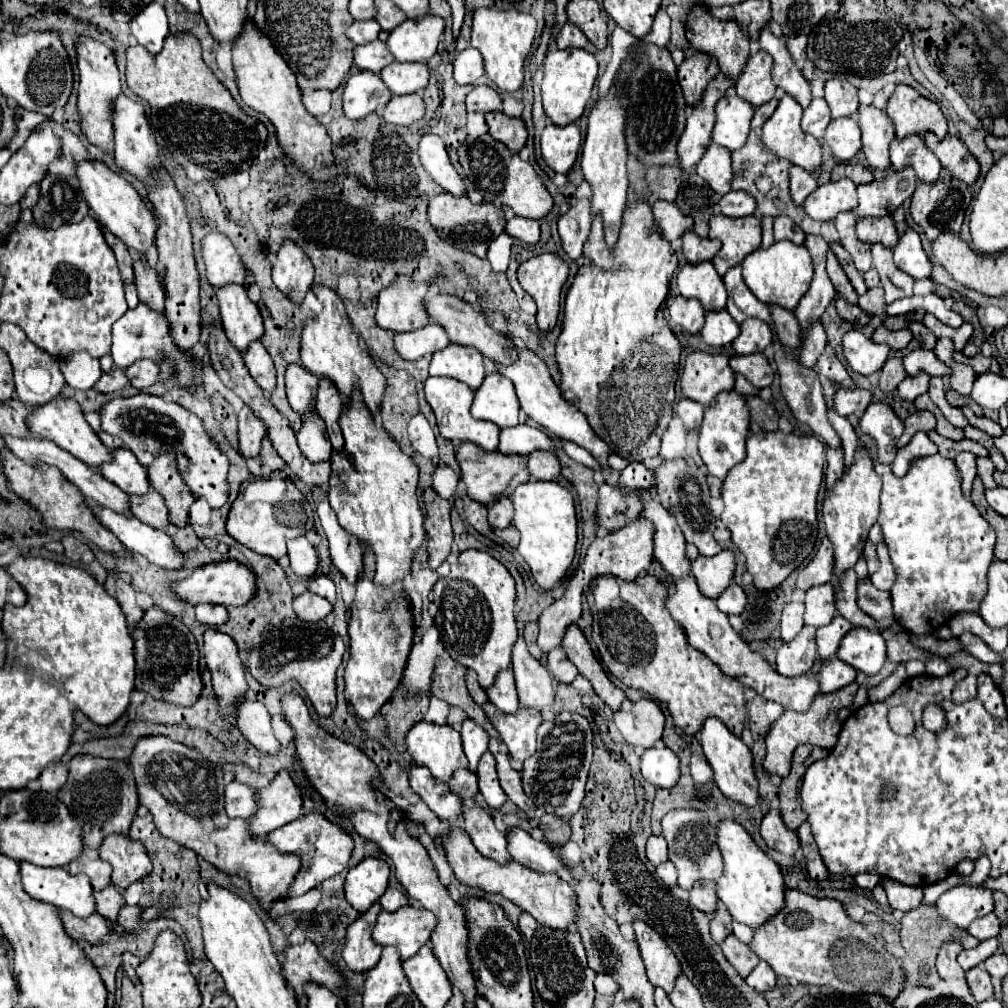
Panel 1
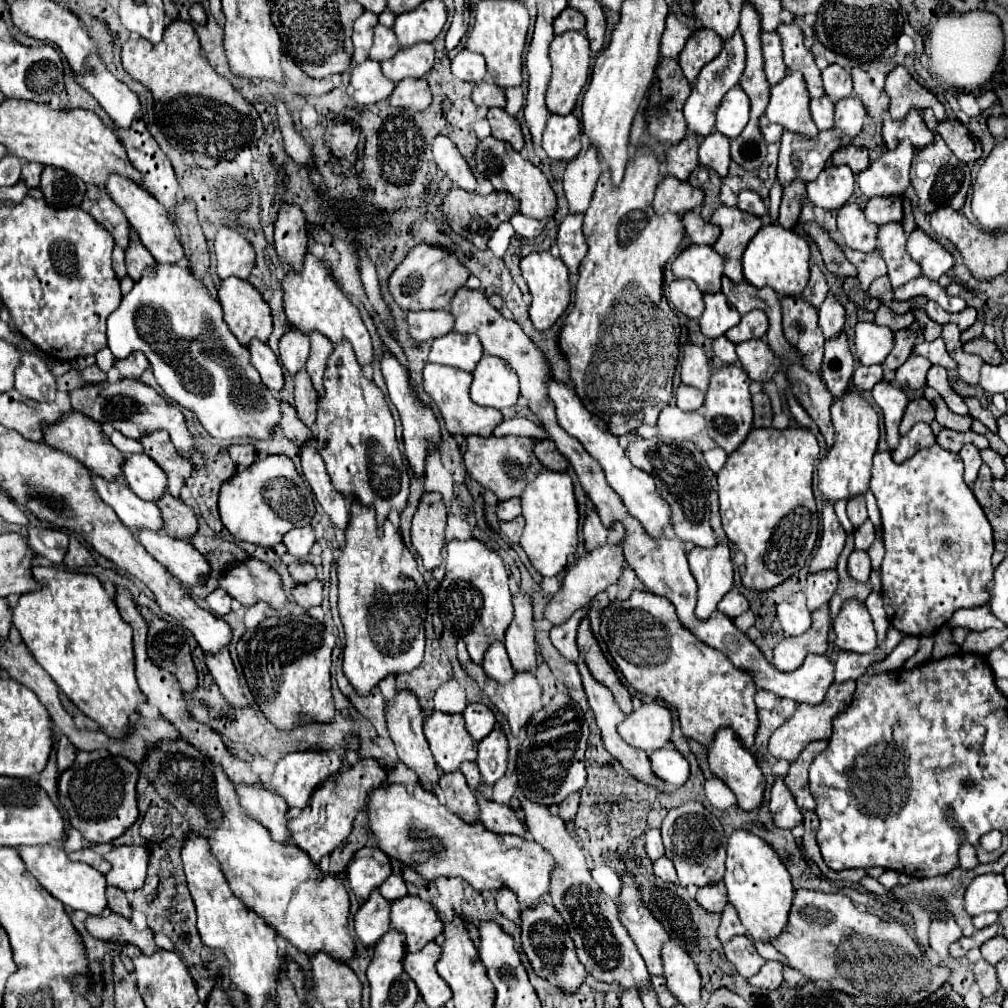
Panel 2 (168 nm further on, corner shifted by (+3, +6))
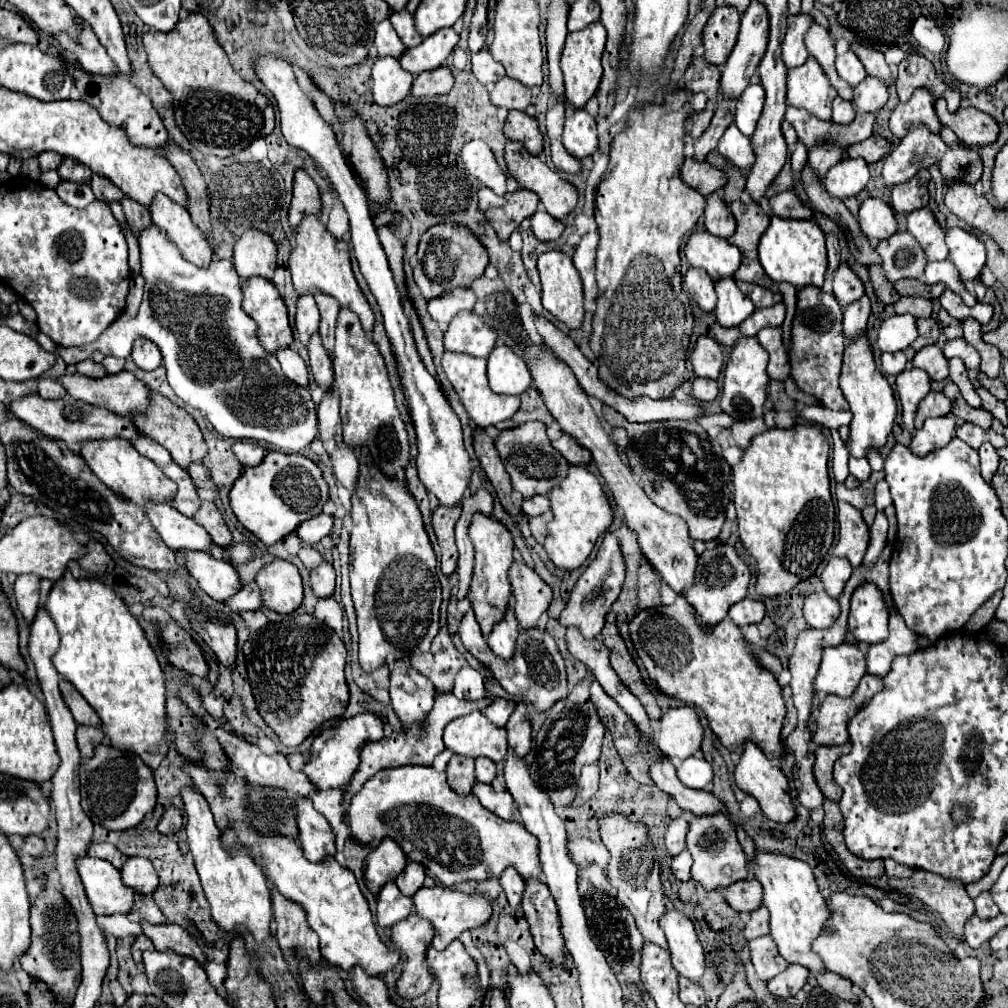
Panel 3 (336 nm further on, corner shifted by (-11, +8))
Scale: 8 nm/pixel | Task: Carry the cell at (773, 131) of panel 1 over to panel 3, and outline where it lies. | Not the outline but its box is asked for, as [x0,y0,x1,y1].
[786,59,836,121]

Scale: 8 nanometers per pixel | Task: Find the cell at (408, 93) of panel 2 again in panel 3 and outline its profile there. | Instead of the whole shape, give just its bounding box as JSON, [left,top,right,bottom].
[412,65,454,97]

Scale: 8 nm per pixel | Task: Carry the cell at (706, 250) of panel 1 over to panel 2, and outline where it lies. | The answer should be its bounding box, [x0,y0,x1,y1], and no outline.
[684,211,720,245]

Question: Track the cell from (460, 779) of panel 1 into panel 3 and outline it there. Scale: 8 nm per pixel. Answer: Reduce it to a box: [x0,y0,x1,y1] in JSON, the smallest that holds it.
[476,757,496,783]

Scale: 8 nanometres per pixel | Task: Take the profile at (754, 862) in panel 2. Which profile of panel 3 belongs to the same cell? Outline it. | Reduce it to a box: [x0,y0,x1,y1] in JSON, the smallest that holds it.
[746,849,828,971]

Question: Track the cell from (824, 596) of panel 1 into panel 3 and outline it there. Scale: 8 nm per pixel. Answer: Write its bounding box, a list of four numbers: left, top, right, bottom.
[822,557,852,599]

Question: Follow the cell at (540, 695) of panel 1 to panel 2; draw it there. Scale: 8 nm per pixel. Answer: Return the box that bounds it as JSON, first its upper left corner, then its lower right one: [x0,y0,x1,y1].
[504,591,536,671]

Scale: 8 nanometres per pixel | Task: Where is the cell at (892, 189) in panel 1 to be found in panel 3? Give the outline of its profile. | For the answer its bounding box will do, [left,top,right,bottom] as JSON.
[882,123,946,187]

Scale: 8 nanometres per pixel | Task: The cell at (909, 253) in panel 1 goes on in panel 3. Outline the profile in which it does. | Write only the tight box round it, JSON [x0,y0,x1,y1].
[946,227,986,279]

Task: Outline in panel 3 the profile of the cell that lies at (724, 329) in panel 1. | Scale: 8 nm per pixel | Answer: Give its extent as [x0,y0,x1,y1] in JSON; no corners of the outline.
[714,279,754,327]

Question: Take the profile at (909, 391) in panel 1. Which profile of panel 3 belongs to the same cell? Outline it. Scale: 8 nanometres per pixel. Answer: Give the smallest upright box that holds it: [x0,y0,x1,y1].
[912,345,948,381]

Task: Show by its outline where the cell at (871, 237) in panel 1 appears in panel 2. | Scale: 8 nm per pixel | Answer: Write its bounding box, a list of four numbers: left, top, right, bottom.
[864,197,904,225]

